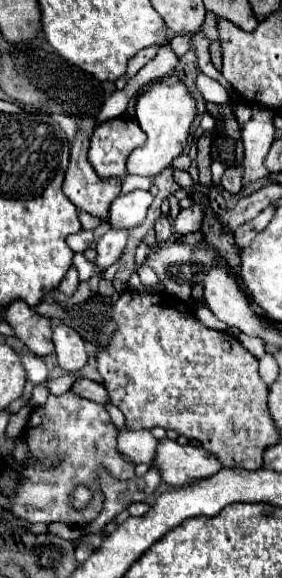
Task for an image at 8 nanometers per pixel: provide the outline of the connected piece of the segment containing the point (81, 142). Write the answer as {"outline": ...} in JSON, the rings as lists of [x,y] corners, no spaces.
{"outline":[[[77,131],[71,149],[69,169],[65,173],[63,191],[73,201],[75,207],[107,221],[111,201],[121,193],[121,181],[101,179],[93,171],[87,159],[87,151],[89,151],[89,137],[87,133]]]}

